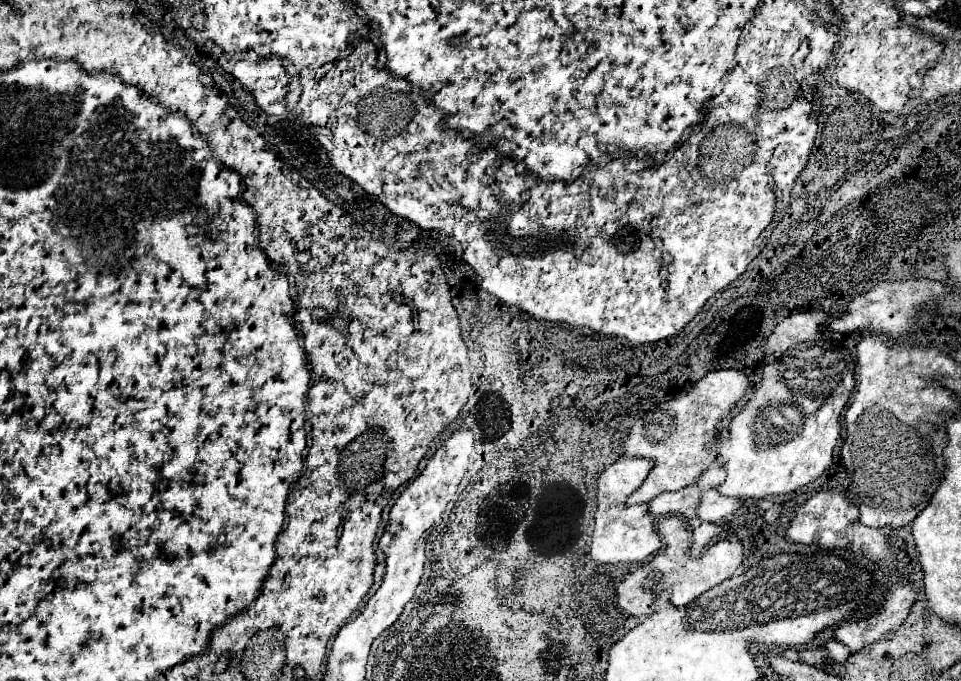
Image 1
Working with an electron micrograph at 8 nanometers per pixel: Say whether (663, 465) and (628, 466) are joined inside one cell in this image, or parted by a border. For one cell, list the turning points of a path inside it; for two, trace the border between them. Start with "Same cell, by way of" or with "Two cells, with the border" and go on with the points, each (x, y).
Two cells, with the border (625, 456), (653, 459), (654, 467), (649, 472), (648, 477), (626, 501), (629, 507), (647, 504)

